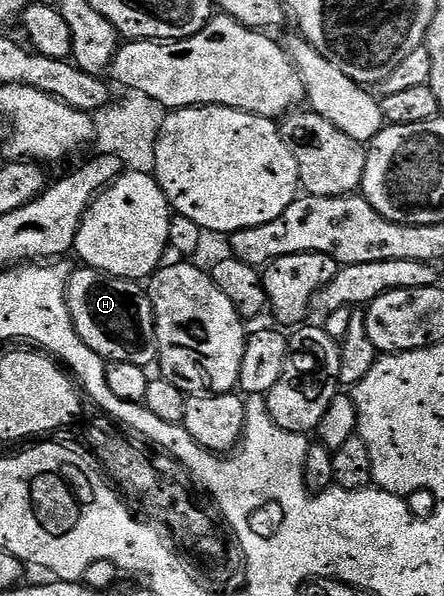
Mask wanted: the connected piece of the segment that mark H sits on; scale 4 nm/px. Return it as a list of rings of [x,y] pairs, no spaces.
[[[78,267],[71,272],[70,280],[66,282],[66,302],[68,303],[68,311],[72,315],[72,323],[76,327],[76,335],[80,335],[80,339],[84,339],[84,343],[92,351],[96,351],[96,355],[100,355],[102,360],[109,363],[111,361],[119,361],[120,363],[136,363],[143,367],[150,367],[158,360],[158,340],[156,339],[156,323],[154,322],[154,308],[150,302],[150,294],[137,281],[129,281],[123,277],[113,277],[107,273],[101,273],[99,269],[89,267]]]

